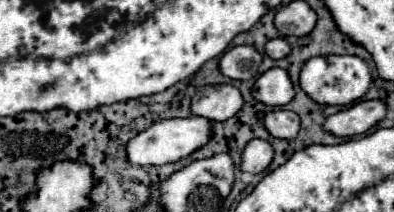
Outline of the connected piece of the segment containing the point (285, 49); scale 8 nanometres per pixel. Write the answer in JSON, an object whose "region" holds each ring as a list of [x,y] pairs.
{"region":[[[277,37],[277,39],[271,39],[267,45],[265,45],[265,53],[271,57],[271,59],[283,59],[291,53],[289,49],[289,43],[283,39],[283,37]]]}

